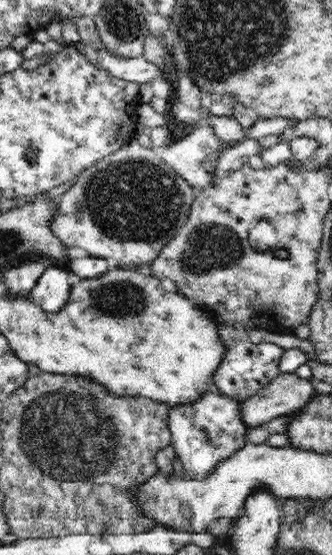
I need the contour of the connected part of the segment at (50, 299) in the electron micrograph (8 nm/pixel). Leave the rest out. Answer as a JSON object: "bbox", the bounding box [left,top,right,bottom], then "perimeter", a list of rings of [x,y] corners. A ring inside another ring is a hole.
{"bbox":[29,268,81,314],"perimeter":[[[46,268],[29,299],[47,314],[59,314],[71,302],[71,290],[81,279],[70,269]]]}

